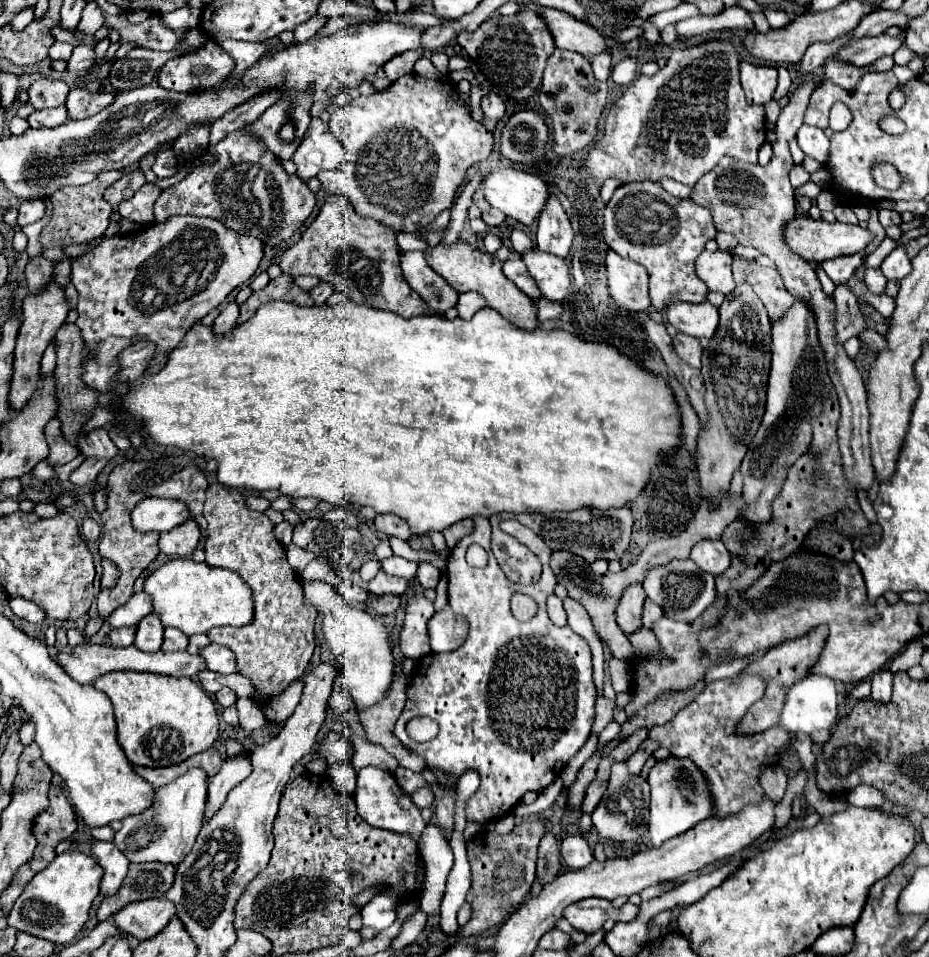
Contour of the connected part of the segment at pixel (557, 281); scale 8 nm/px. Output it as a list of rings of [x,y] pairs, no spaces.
[[[533,248],[523,254],[523,262],[529,274],[535,278],[541,290],[541,296],[545,300],[561,302],[569,294],[573,276],[571,276],[571,268],[567,260]]]

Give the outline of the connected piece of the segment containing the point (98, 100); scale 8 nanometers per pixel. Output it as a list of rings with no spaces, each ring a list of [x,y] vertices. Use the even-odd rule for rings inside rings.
[[[73,88],[67,96],[67,108],[71,118],[87,118],[101,112],[107,104],[115,100],[113,92],[89,92],[81,88]]]

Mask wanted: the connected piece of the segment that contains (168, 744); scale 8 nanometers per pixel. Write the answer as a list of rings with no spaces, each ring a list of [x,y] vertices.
[[[109,672],[93,684],[105,692],[115,708],[117,742],[123,748],[127,760],[137,766],[171,766],[187,760],[189,756],[211,748],[219,734],[219,718],[209,694],[191,678],[159,676],[151,672]]]

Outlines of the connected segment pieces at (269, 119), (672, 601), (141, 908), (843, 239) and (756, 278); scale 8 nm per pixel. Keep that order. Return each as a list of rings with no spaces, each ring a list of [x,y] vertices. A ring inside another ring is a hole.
[[[309,86],[307,90],[289,90],[281,100],[277,100],[273,106],[269,106],[259,118],[257,126],[251,130],[261,136],[261,140],[267,144],[267,148],[281,160],[291,160],[295,148],[301,144],[303,134],[311,120],[311,100],[313,100],[315,88]],[[291,120],[295,124],[295,140],[283,142],[279,138],[281,126]]]
[[[671,560],[671,564],[661,564],[659,568],[651,568],[643,580],[645,594],[663,608],[663,614],[673,620],[695,620],[709,608],[715,598],[715,576],[703,572],[693,560]]]
[[[153,898],[127,904],[127,908],[121,908],[111,916],[111,922],[121,932],[131,934],[137,940],[147,940],[161,932],[173,916],[175,906],[167,898]]]
[[[797,216],[793,218],[787,228],[785,228],[785,240],[791,246],[791,250],[795,254],[799,254],[801,258],[809,260],[809,262],[817,262],[821,264],[823,260],[831,260],[837,256],[845,256],[845,254],[857,254],[861,250],[867,248],[867,244],[875,238],[873,232],[855,226],[855,224],[843,224],[843,222],[823,222],[823,220],[813,220],[809,216]]]
[[[755,266],[749,272],[747,282],[753,286],[757,296],[765,304],[771,320],[777,320],[793,304],[793,296],[787,292],[781,274],[775,268]]]

